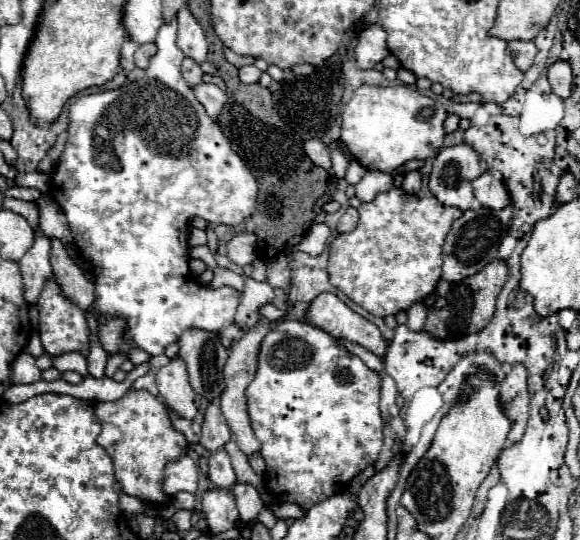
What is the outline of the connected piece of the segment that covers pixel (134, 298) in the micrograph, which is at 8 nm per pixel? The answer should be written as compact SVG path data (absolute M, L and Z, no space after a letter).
M173 17L171 21L165 21L159 27L159 33L157 33L157 39L155 39L157 53L153 55L153 59L151 59L151 63L147 67L147 73L145 73L145 77L141 81L127 83L127 85L123 85L121 89L115 89L115 91L83 95L69 107L69 129L67 129L69 137L67 137L67 145L65 145L63 155L61 155L61 161L59 161L59 165L57 165L55 173L53 173L53 179L51 179L51 195L59 203L61 211L65 213L69 229L71 229L73 239L75 239L75 245L81 251L81 257L91 265L93 275L97 279L97 283L95 283L95 297L97 297L95 299L95 309L101 315L125 317L127 323L129 323L129 331L125 333L125 337L135 341L137 347L145 349L149 355L161 355L165 351L165 347L169 343L175 343L181 337L181 333L185 329L189 329L189 327L205 329L205 331L215 331L217 333L223 327L233 323L233 317L235 317L235 311L237 311L241 295L235 289L231 289L231 287L219 287L219 289L205 287L191 275L191 271L189 271L187 227L189 227L191 217L195 217L195 215L203 217L205 221L215 223L215 225L223 223L223 225L237 227L247 217L255 215L255 211L257 211L257 195L259 195L259 185L257 185L255 175L245 167L243 159L231 149L231 145L225 139L225 135L221 133L219 125L207 117L203 105L195 99L193 91L187 87L187 83L185 83L183 75L181 75L181 61L185 59L185 55L175 49L177 47L175 39L177 39L177 17Z

